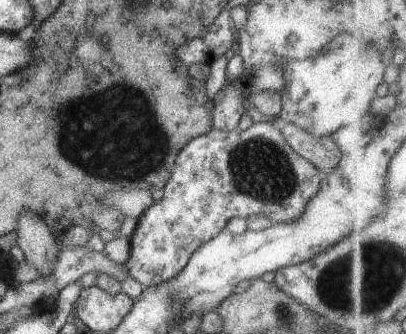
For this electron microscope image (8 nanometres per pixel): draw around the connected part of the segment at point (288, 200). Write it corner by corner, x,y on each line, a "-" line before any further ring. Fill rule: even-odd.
257,122
247,130
212,129
208,134
191,140
179,153
174,170
163,188
163,198
155,201
138,218
130,237
130,256
124,265
127,274
144,289
159,287
178,276
191,256
207,241
225,230
234,217
247,219
255,214
278,224
293,223
304,214
306,205
321,189
324,178
313,164
298,156
283,139
272,122

